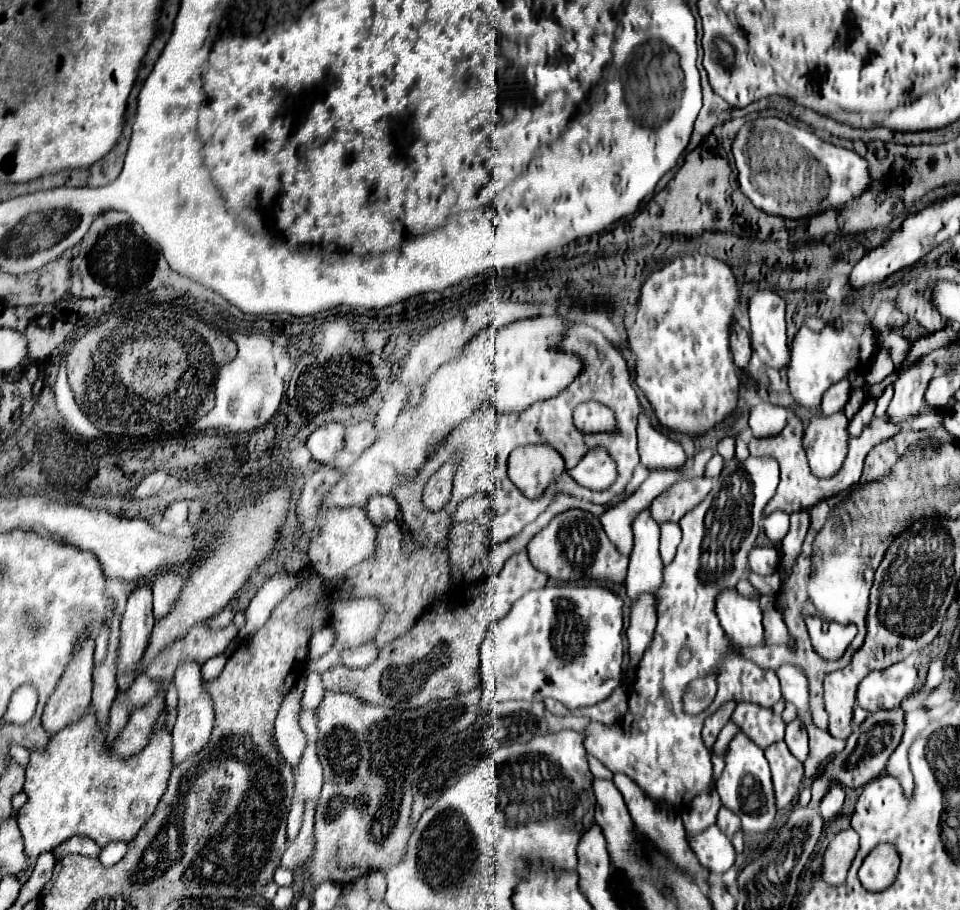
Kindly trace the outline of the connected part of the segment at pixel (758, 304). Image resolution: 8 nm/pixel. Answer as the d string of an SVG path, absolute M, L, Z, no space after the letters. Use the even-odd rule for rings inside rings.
M756 291L748 299L750 337L752 349L760 355L762 363L772 369L788 367L790 355L786 347L786 303L774 291Z

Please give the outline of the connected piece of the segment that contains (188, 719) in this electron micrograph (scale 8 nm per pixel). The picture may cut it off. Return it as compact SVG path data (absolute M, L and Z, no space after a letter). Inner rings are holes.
M188 661L188 663L178 665L176 675L174 675L174 685L178 687L178 719L172 729L172 761L174 765L178 765L188 755L198 753L208 743L208 737L214 725L214 711L212 711L212 701L204 693L198 663Z

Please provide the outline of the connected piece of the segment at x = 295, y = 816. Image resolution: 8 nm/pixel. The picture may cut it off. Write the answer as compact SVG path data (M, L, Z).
M294 801L288 813L288 841L296 839L300 831L300 821L302 821L302 801Z

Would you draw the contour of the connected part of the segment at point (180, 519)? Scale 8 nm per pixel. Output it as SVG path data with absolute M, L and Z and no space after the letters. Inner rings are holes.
M176 501L166 509L166 519L170 519L174 525L182 525L186 523L186 515L188 515L188 505L186 501Z

